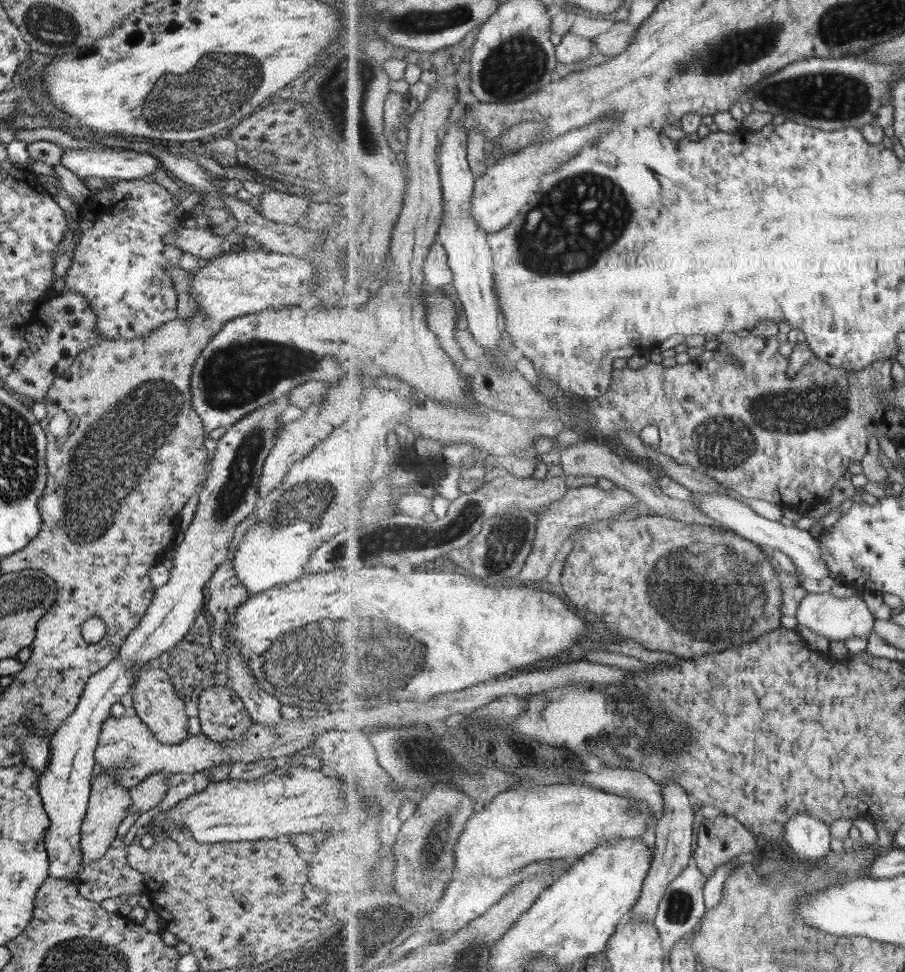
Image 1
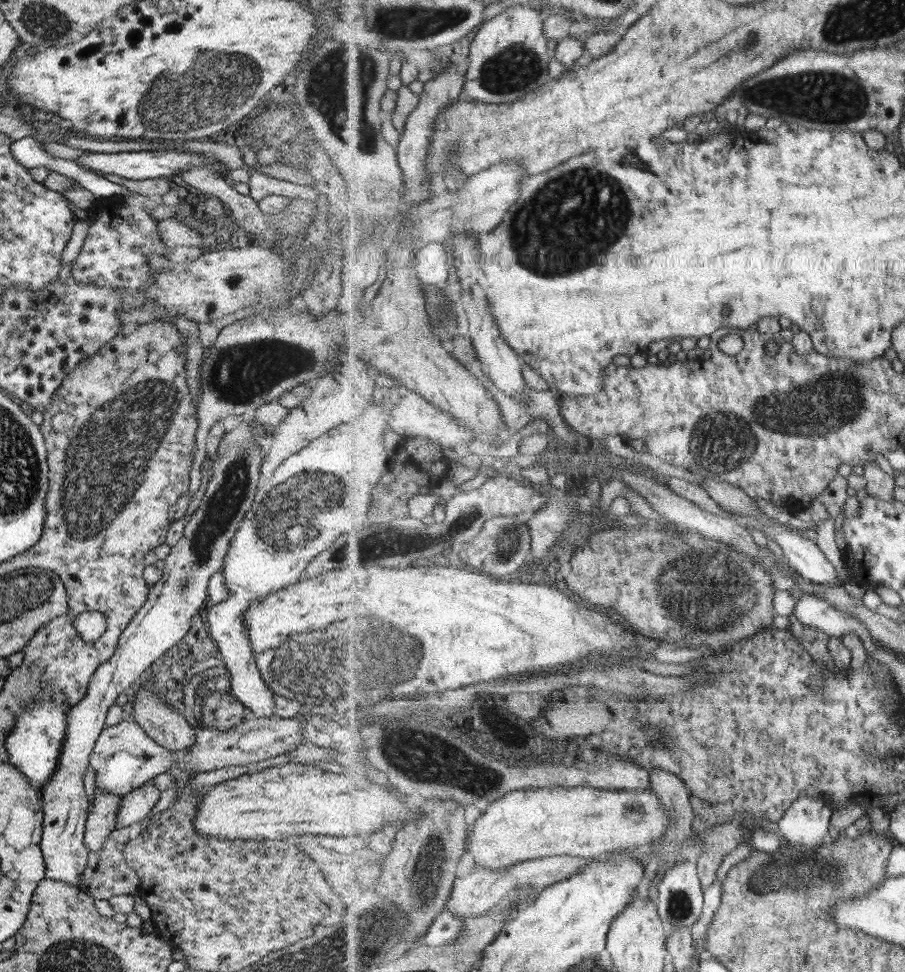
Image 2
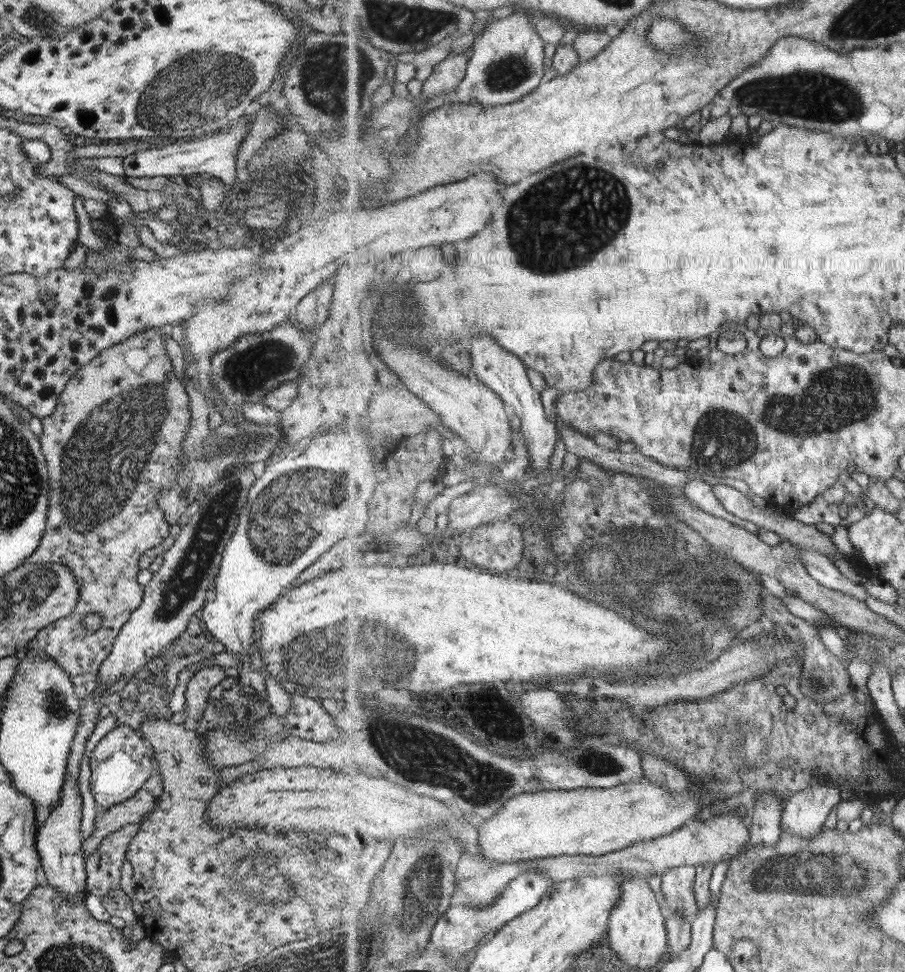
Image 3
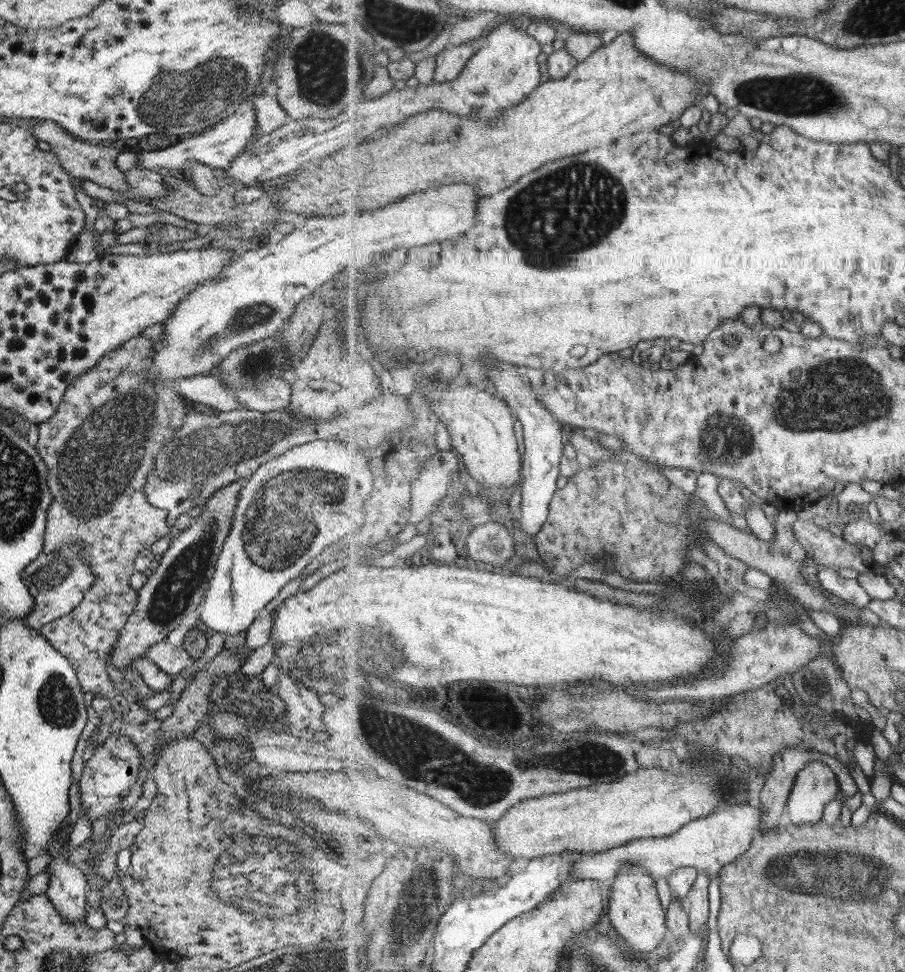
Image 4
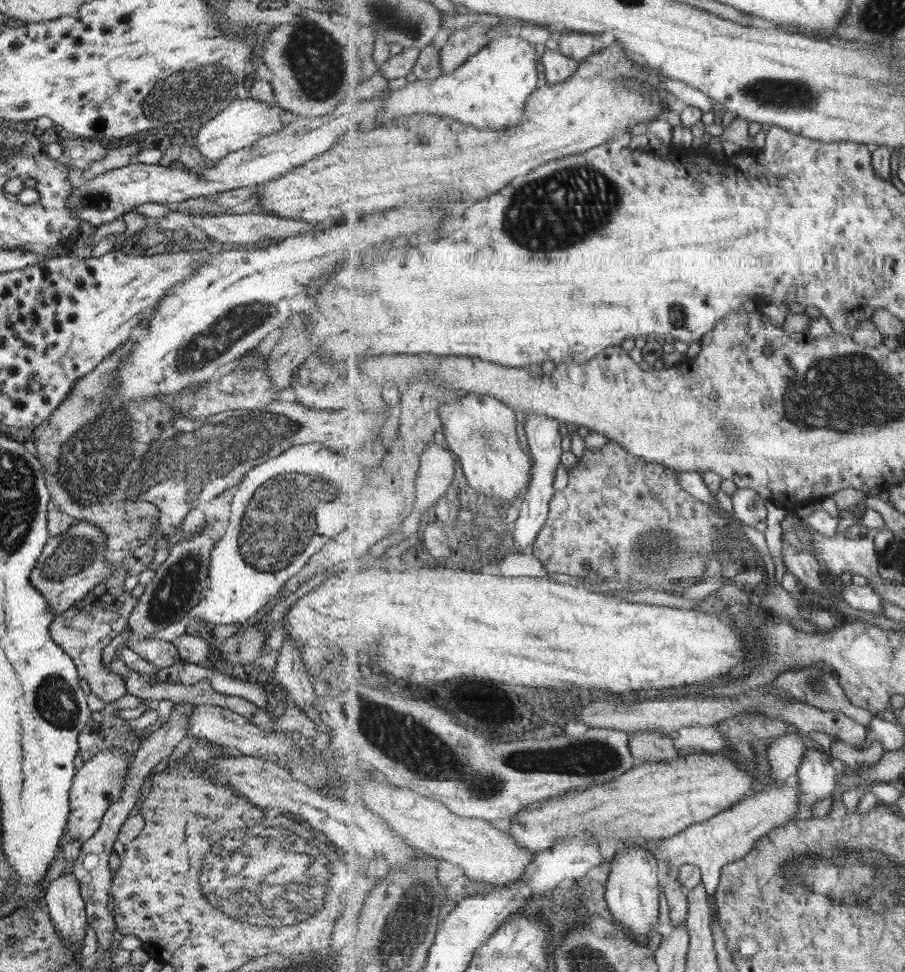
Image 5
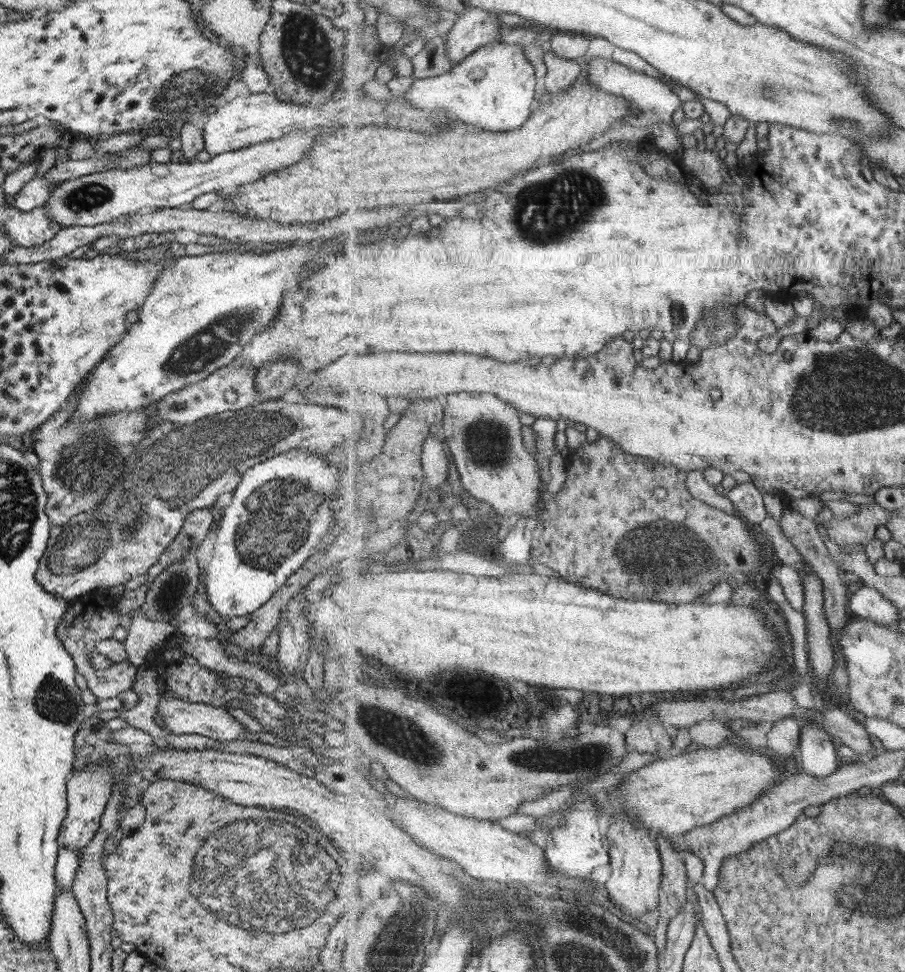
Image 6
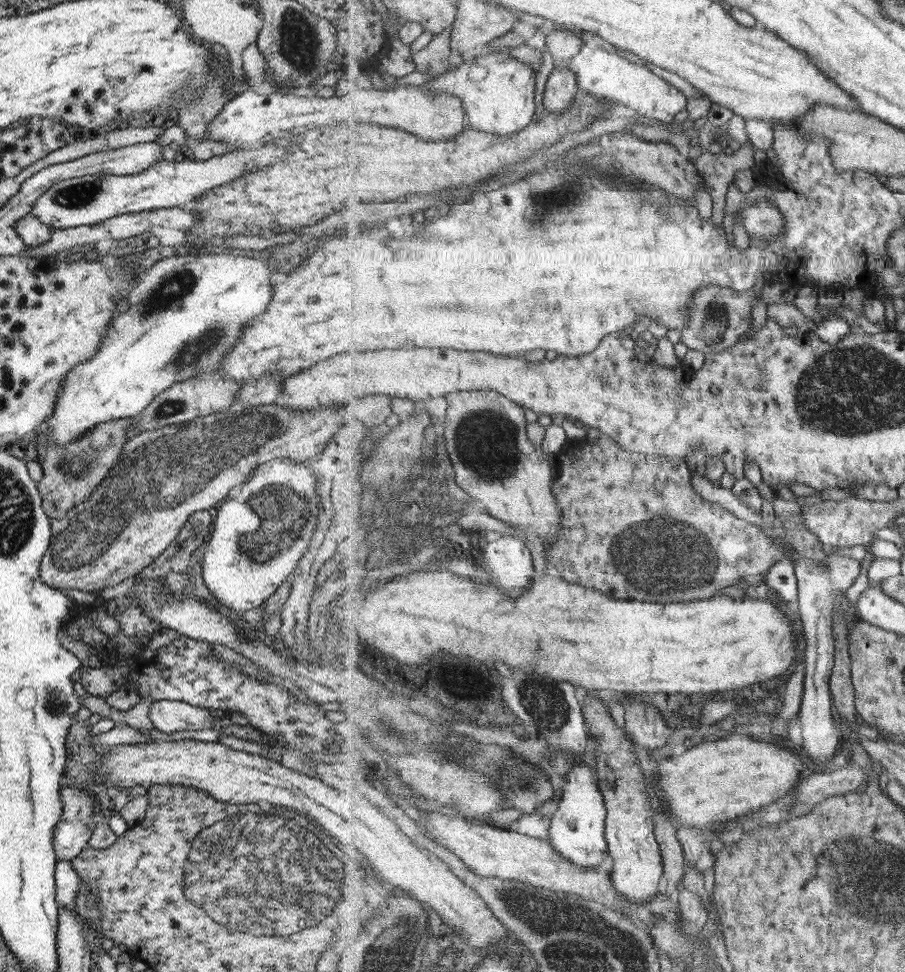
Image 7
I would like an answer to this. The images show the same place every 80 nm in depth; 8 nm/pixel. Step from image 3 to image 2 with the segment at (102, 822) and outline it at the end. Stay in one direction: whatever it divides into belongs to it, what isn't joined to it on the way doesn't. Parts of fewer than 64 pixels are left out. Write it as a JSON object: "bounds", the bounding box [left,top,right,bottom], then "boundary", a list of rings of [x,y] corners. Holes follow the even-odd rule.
{"bounds":[114,780,160,829],"boundary":[[[152,780],[124,794],[116,812],[117,820],[114,829],[127,827],[142,820],[155,806],[159,794],[160,791],[153,785]]]}

